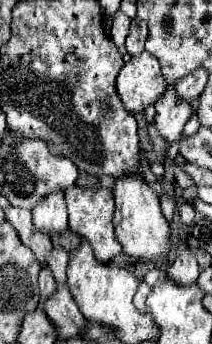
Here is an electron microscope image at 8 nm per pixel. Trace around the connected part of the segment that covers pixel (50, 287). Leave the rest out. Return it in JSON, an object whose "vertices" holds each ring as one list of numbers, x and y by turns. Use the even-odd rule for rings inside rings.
{"vertices":[[47,266,41,268,41,272,39,272,39,288,41,288,41,304,39,304,39,308,43,308,45,298,47,298,49,294,53,294,53,290,57,288,55,278,53,278,53,274,51,274,51,270,49,270]]}

